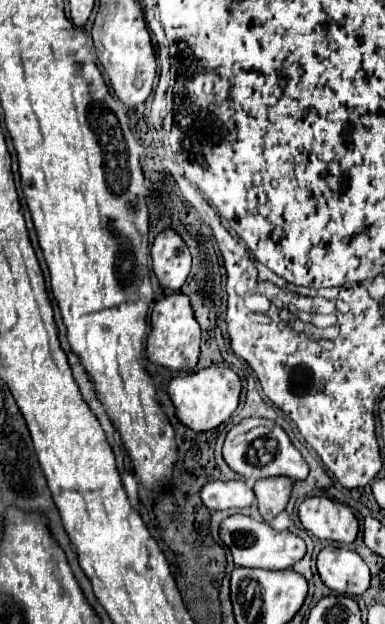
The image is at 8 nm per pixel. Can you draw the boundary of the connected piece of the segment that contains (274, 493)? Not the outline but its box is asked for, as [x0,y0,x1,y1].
[254,477,292,523]

